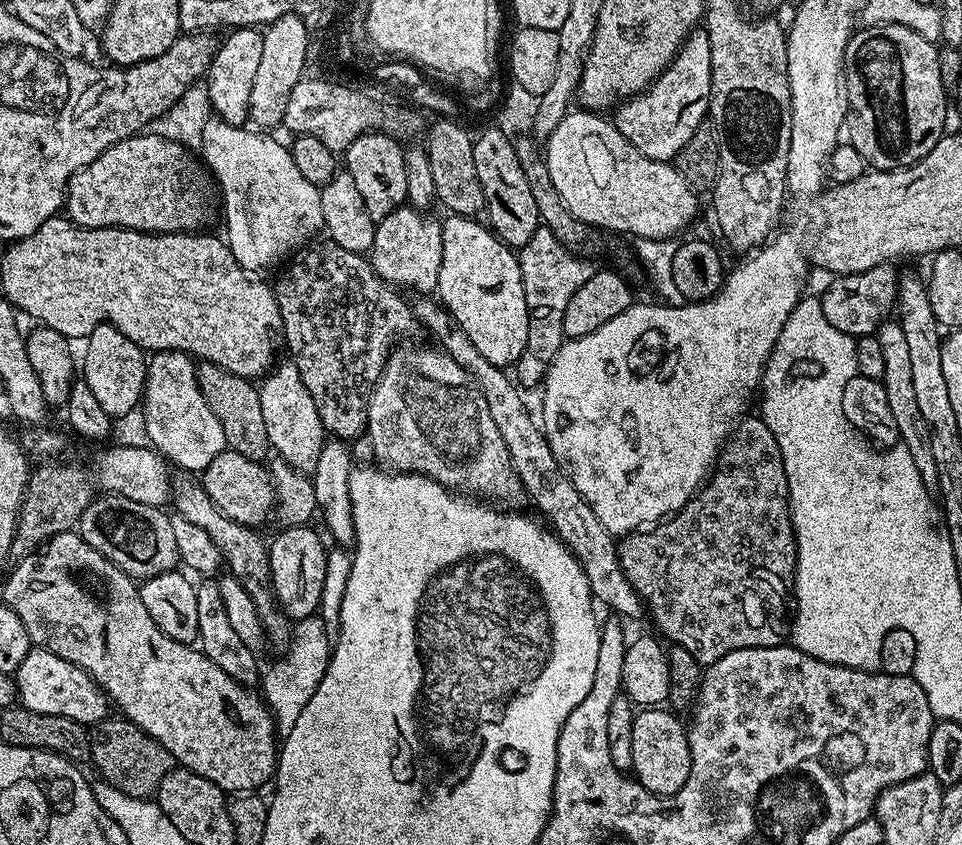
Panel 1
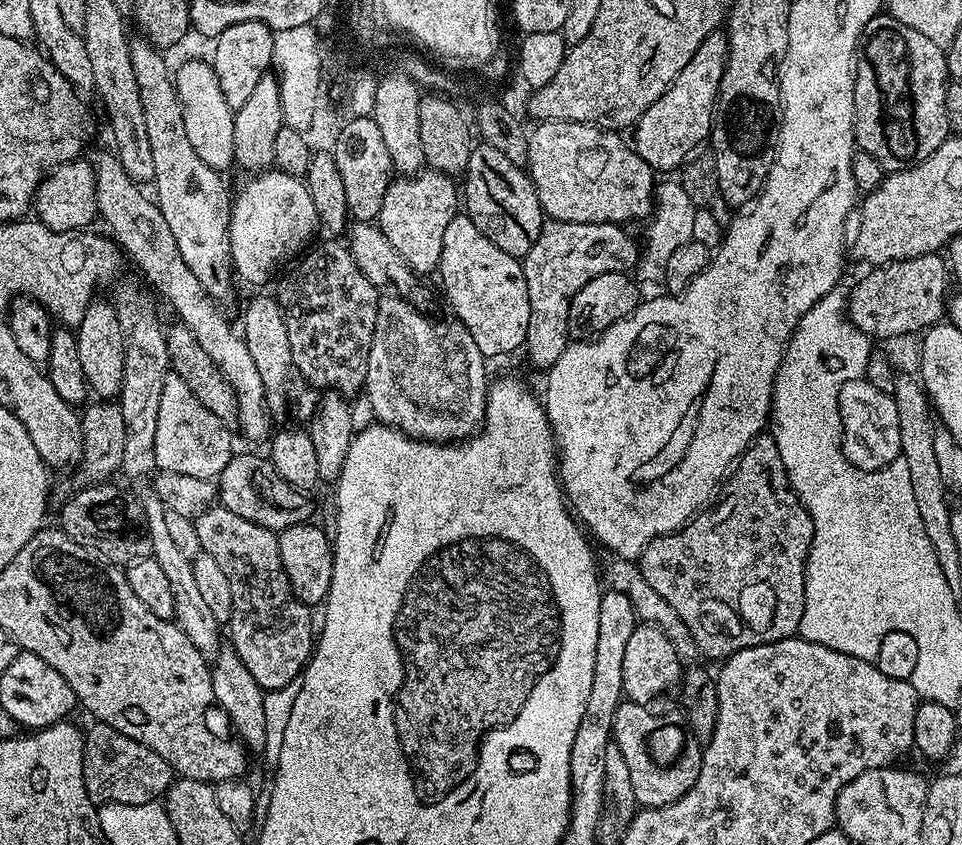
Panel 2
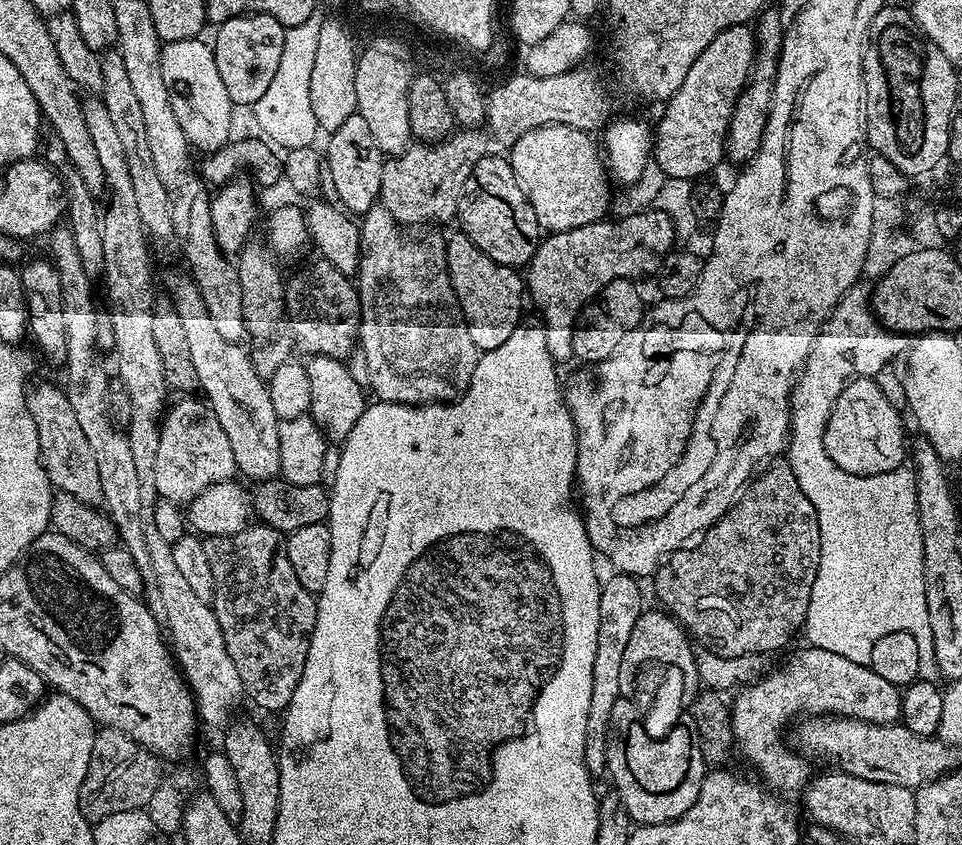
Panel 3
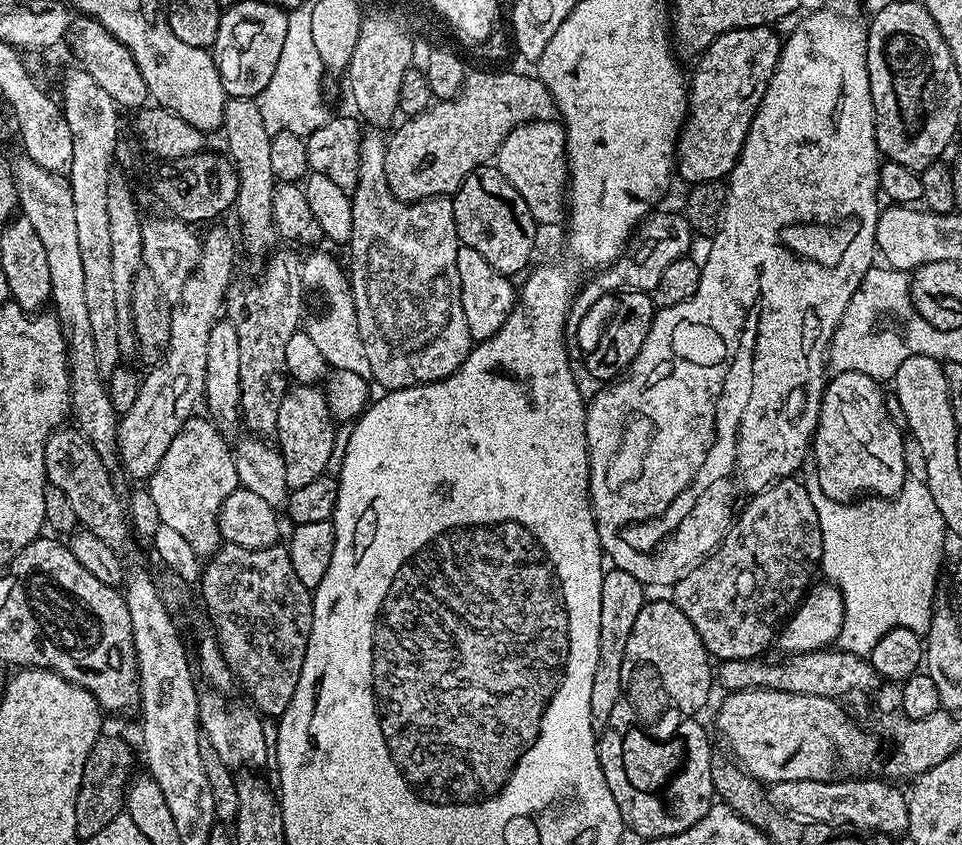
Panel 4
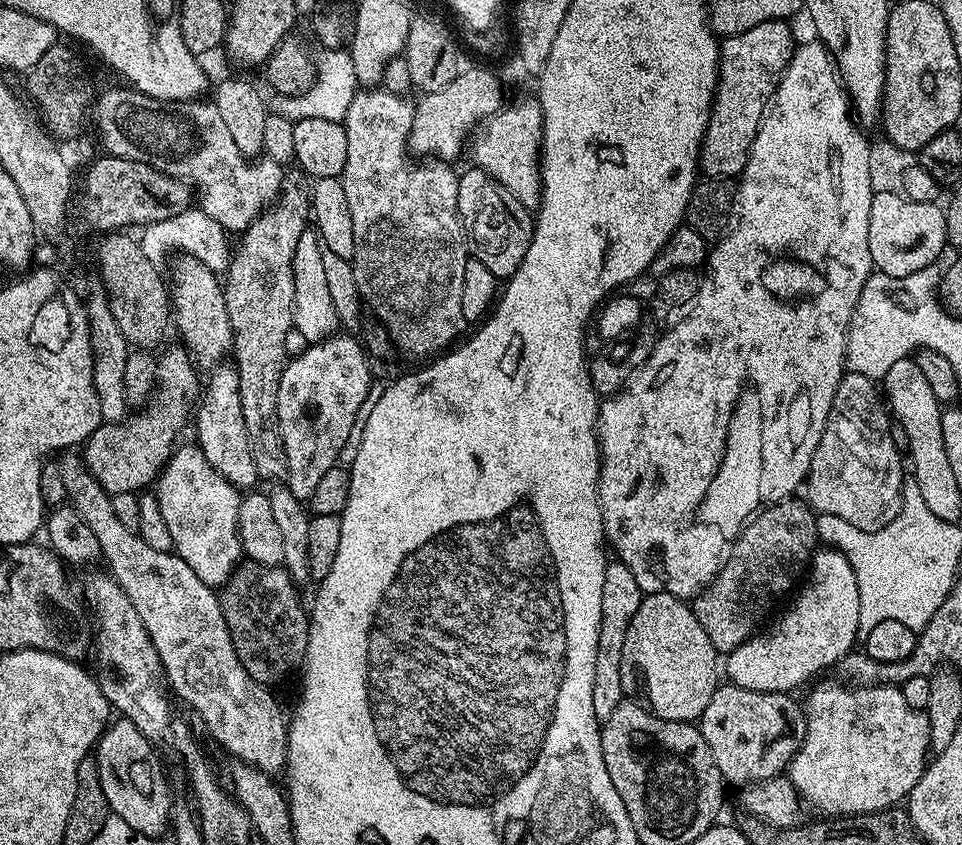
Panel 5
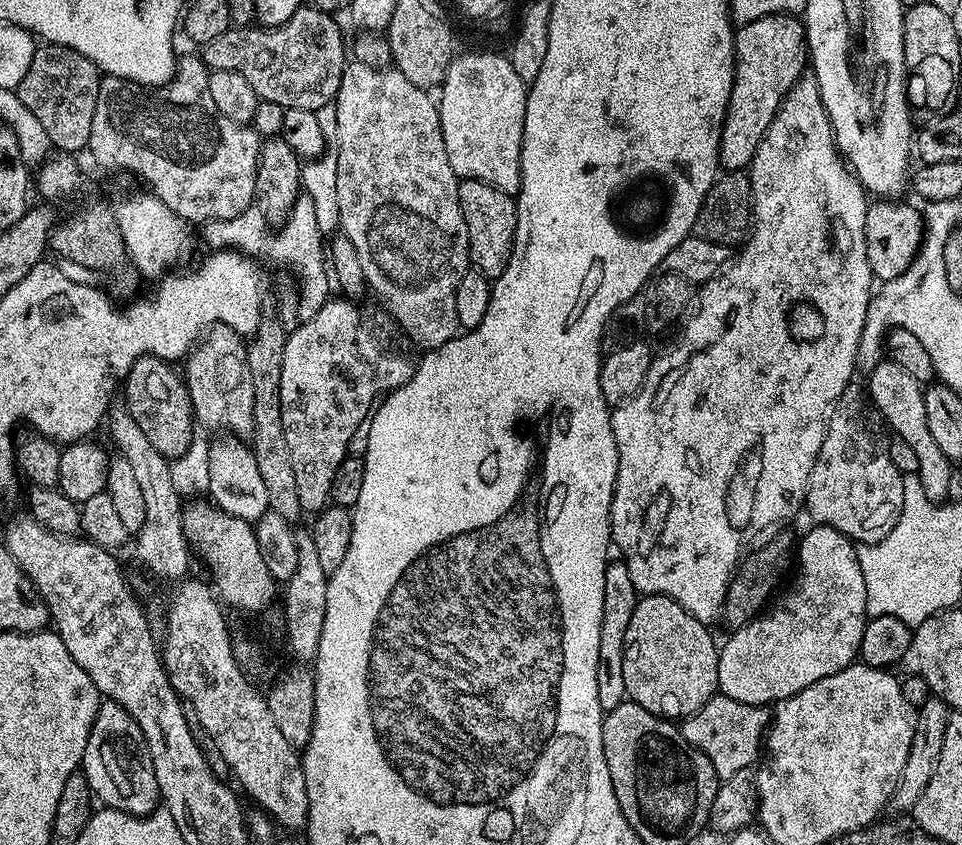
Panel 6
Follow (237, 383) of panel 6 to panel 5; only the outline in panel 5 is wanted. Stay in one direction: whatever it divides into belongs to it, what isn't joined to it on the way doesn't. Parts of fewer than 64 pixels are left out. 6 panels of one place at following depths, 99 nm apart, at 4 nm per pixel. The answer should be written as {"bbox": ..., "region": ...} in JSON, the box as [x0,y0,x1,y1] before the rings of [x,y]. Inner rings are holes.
{"bbox":[170,254,233,370],"region":[[[183,254],[175,257],[170,276],[170,304],[174,309],[174,324],[180,327],[183,345],[192,357],[197,369],[211,370],[233,351],[230,314],[226,314],[226,302],[217,273],[211,272],[202,261]]]}

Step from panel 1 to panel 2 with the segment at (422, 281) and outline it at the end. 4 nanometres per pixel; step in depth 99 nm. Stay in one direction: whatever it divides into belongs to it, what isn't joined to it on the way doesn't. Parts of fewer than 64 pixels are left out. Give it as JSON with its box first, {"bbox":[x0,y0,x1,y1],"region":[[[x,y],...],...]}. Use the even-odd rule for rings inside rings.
{"bbox":[378,170,458,274],"region":[[[421,170],[411,178],[393,179],[391,186],[386,190],[386,198],[382,198],[382,206],[378,217],[380,233],[394,246],[398,254],[417,274],[424,272],[435,273],[440,267],[442,258],[442,237],[446,235],[446,226],[458,214],[458,184],[453,177],[433,170]]]}

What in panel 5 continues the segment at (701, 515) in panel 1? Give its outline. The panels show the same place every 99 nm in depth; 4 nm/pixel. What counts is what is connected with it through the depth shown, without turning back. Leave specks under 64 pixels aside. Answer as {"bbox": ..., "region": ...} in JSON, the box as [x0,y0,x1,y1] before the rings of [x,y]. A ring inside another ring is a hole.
{"bbox":[690,499,818,653],"region":[[[796,499],[779,500],[776,504],[761,507],[760,511],[755,513],[752,519],[740,529],[739,536],[731,541],[719,572],[691,601],[690,607],[698,618],[698,626],[702,626],[702,630],[706,630],[706,638],[710,638],[717,653],[733,652],[739,644],[756,635],[761,625],[769,619],[768,611],[775,606],[776,599],[786,595],[792,587],[795,589],[797,587],[796,579],[800,575],[801,579],[811,565],[813,555],[818,548],[817,513],[803,499],[800,499],[801,501]]]}

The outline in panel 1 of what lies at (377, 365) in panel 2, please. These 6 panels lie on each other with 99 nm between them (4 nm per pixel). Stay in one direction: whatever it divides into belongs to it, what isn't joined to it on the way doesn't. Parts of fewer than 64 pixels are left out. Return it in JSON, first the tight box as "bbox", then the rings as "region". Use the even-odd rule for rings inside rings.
{"bbox":[366,342,526,506],"region":[[[404,342],[392,349],[366,400],[366,434],[372,443],[375,463],[393,472],[416,472],[420,476],[428,476],[457,494],[500,506],[516,506],[520,499],[525,499],[526,493],[510,462],[510,450],[506,450],[506,442],[502,442],[502,434],[498,434],[498,426],[494,426],[494,418],[476,379],[439,347],[419,348],[412,343],[416,342]]]}

